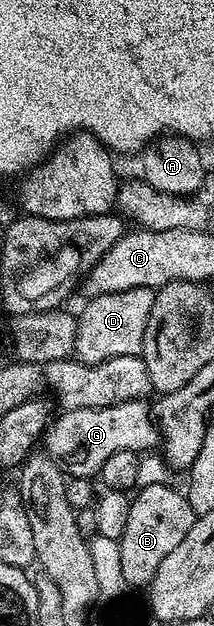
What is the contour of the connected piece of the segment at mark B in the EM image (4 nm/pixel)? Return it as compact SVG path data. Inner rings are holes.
M161 482L144 486L132 495L127 526L120 538L120 563L128 585L133 588L148 587L155 572L159 572L159 564L163 564L163 560L183 541L183 536L191 532L195 517L188 497L182 491L180 494Z

